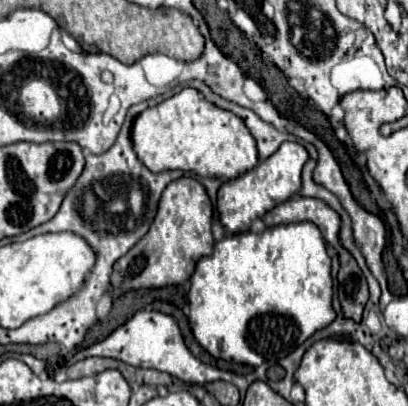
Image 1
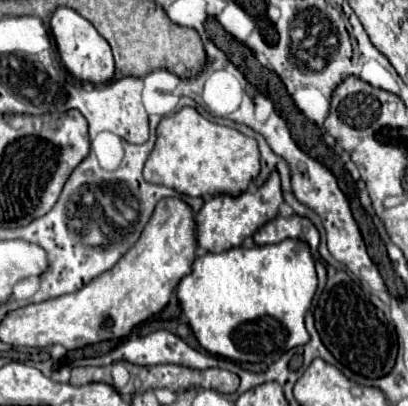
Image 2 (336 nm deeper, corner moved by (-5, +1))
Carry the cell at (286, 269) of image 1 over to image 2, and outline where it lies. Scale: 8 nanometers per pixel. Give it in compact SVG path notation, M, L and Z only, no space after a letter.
M285 239L275 245L255 245L251 249L235 247L223 253L205 253L203 257L197 257L193 271L177 285L177 299L181 311L189 319L189 327L193 329L197 341L211 355L225 357L237 363L263 361L271 365L285 351L309 341L303 317L311 305L315 289L317 273L307 243L299 239Z

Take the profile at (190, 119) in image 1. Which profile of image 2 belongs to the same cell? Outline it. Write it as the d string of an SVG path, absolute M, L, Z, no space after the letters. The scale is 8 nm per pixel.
M183 107L175 115L163 117L157 127L155 147L145 163L143 177L147 183L171 187L189 197L231 195L247 191L249 183L259 175L257 141L237 129L211 123L193 107Z

